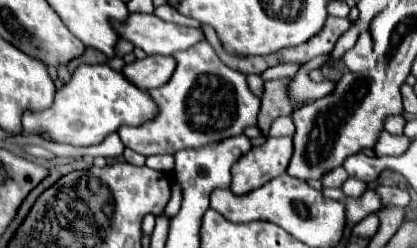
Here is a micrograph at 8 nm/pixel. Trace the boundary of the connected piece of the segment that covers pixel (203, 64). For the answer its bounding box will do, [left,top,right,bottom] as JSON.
[118,39,260,157]

